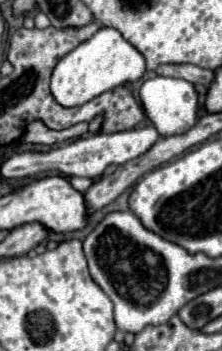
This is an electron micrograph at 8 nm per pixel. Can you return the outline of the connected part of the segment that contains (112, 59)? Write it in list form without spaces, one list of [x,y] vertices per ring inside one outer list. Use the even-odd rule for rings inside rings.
[[[101,27],[91,39],[83,41],[79,47],[75,47],[57,63],[51,75],[51,95],[63,107],[77,107],[105,91],[141,79],[143,73],[145,73],[143,55],[131,43],[127,43],[117,29]]]

